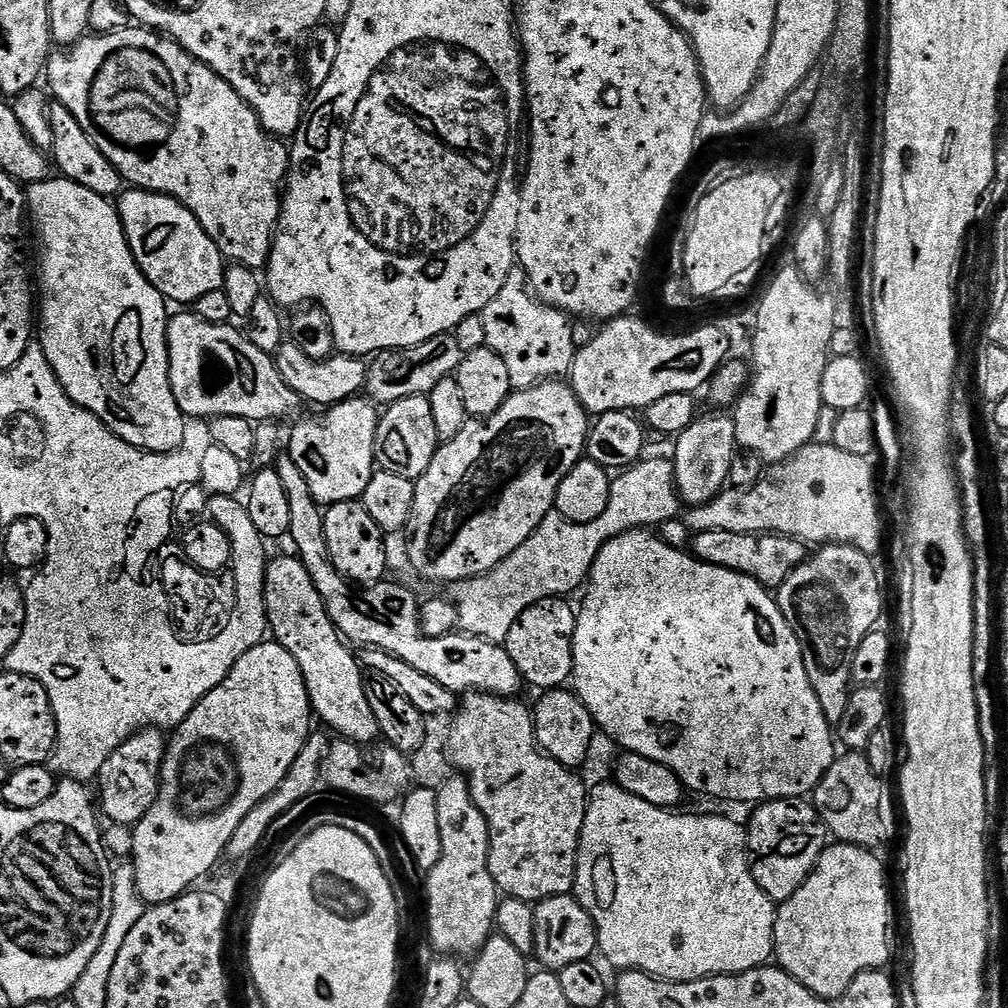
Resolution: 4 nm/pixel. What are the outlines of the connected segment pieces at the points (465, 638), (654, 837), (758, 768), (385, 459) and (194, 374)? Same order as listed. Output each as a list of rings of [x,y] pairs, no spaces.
[[[290,458],[281,459],[278,471],[286,499],[290,502],[290,530],[288,536],[294,547],[295,555],[306,566],[314,590],[322,598],[334,626],[345,641],[353,645],[364,644],[365,649],[377,648],[379,652],[389,652],[391,656],[410,662],[414,670],[422,670],[426,678],[434,678],[442,686],[457,694],[467,694],[473,690],[490,692],[493,696],[515,697],[522,688],[520,672],[514,666],[510,654],[498,644],[483,640],[480,636],[453,634],[451,636],[428,636],[420,625],[420,604],[411,592],[400,584],[377,582],[370,590],[360,590],[355,596],[349,581],[341,576],[332,565],[326,550],[325,509],[310,494],[310,485],[302,478],[302,470]]]
[[[614,782],[600,784],[597,788],[591,789],[580,835],[574,895],[594,922],[599,955],[604,955],[616,970],[645,972],[647,976],[673,982],[705,980],[711,976],[735,976],[751,968],[765,967],[774,956],[777,905],[760,889],[758,882],[754,882],[748,865],[748,833],[745,825],[735,824],[724,816],[683,816],[682,813],[680,810],[650,806],[650,802],[634,798],[634,794],[626,794],[626,790],[622,790]]]
[[[633,528],[631,532],[623,532],[613,540],[607,540],[592,564],[592,571],[588,573],[587,588],[584,601],[578,604],[570,684],[586,710],[590,710],[597,729],[603,735],[605,732],[610,739],[617,740],[625,753],[633,752],[674,770],[689,793],[701,792],[716,800],[733,800],[736,804],[751,806],[769,800],[795,800],[807,797],[807,792],[808,795],[815,793],[821,778],[826,770],[830,770],[838,755],[834,728],[826,714],[822,714],[818,694],[814,694],[814,686],[810,686],[802,646],[769,589],[763,588],[754,578],[697,560],[677,545],[661,540],[655,531],[642,528]]]
[[[427,395],[402,398],[383,409],[376,435],[376,463],[383,471],[402,474],[402,478],[410,478],[416,481],[430,466],[437,447],[438,437],[434,430],[434,413],[430,410]]]
[[[180,310],[180,313],[173,315],[168,321],[168,373],[170,374],[170,386],[174,398],[178,402],[178,406],[184,412],[185,417],[192,416],[208,416],[207,418],[215,418],[218,416],[237,416],[238,418],[246,418],[253,422],[276,422],[281,418],[279,416],[288,416],[296,407],[302,404],[302,401],[292,387],[280,377],[280,373],[276,371],[276,361],[271,355],[262,350],[258,350],[258,346],[254,346],[254,342],[250,342],[247,335],[243,331],[240,332],[236,328],[232,328],[231,323],[227,324],[211,324],[200,319],[192,310]]]

